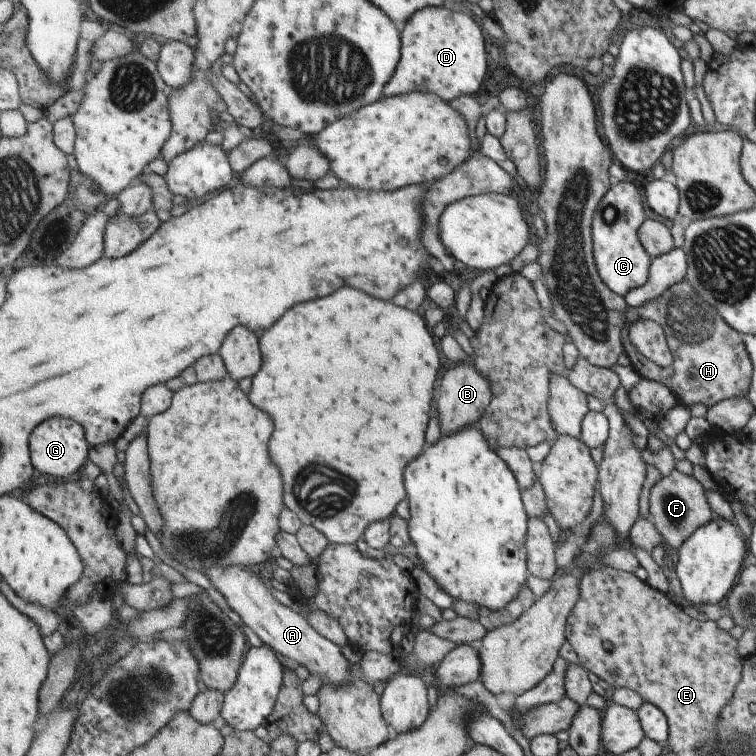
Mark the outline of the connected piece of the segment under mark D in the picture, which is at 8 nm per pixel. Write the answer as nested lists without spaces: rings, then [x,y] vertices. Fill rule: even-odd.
[[[425,8],[424,11],[416,12],[406,24],[402,25],[402,40],[401,62],[392,80],[389,80],[383,97],[417,91],[437,94],[441,100],[449,102],[465,94],[477,94],[481,90],[483,80],[487,78],[487,72],[489,72],[487,60],[493,54],[487,54],[485,34],[473,15],[469,16],[463,12],[449,10],[449,8]]]

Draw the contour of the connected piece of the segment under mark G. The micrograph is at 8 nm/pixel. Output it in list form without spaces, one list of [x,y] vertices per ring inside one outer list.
[[[53,418],[41,424],[37,432],[33,432],[30,451],[33,455],[33,466],[37,470],[55,478],[67,478],[75,475],[75,472],[79,472],[87,464],[90,447],[84,425],[69,418]]]

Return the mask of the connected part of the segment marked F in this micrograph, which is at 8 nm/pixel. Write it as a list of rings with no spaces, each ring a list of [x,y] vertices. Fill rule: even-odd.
[[[677,468],[669,476],[657,481],[650,490],[649,519],[665,538],[668,548],[681,548],[696,528],[707,524],[714,516],[715,514],[709,509],[701,484],[693,476],[689,476]]]

